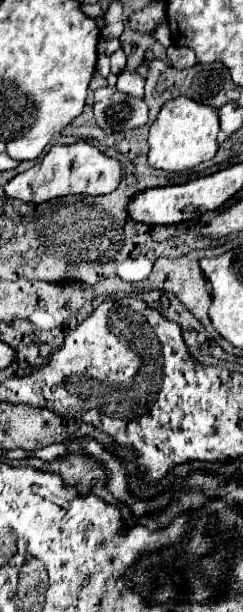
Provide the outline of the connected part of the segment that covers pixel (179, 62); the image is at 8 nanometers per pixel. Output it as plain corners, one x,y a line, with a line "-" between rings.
170,46
168,58
174,68
192,68
196,64
194,52
190,48
182,48
182,46

